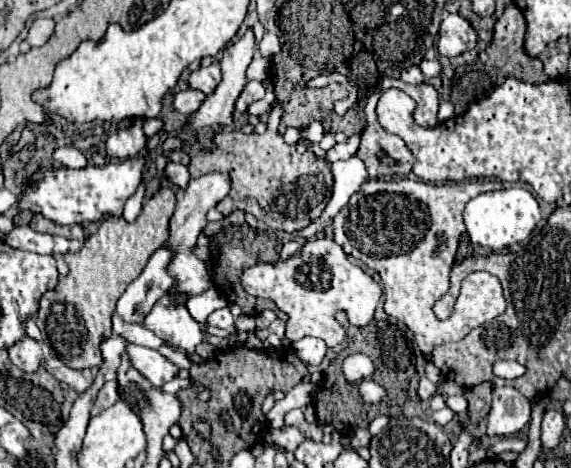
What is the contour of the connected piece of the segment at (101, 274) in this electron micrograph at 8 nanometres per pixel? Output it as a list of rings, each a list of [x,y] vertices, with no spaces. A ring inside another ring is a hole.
[[[160,189],[152,199],[148,199],[148,203],[144,203],[142,213],[138,215],[134,223],[126,223],[122,217],[110,217],[98,225],[96,233],[92,233],[84,241],[84,247],[78,253],[64,255],[64,261],[70,273],[60,279],[54,291],[44,293],[40,301],[40,309],[36,313],[38,329],[42,329],[42,335],[46,337],[54,353],[64,361],[64,365],[68,365],[70,369],[78,369],[78,371],[94,369],[102,365],[100,343],[104,341],[104,337],[112,335],[112,315],[116,311],[116,301],[122,297],[124,289],[142,273],[144,265],[148,263],[148,257],[152,257],[152,253],[160,249],[164,241],[168,239],[168,221],[174,215],[174,209],[176,209],[174,191]]]

